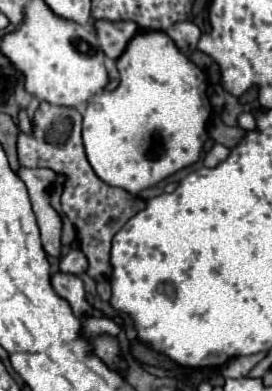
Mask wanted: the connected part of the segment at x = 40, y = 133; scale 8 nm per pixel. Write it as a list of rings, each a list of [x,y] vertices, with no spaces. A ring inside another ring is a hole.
[[[52,107],[44,113],[36,111],[34,131],[30,135],[18,135],[18,159],[24,167],[50,167],[56,173],[68,175],[62,193],[62,209],[68,219],[78,229],[78,241],[82,253],[88,257],[88,275],[96,281],[110,279],[110,243],[114,233],[130,219],[134,213],[144,209],[144,201],[136,195],[130,195],[124,189],[110,187],[90,167],[84,145],[82,145],[82,115],[72,107]]]

